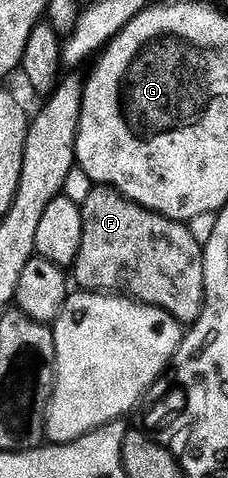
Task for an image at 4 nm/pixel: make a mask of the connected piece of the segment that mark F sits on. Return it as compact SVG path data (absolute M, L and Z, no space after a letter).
M93 184L87 198L79 202L79 207L81 237L71 265L71 280L77 283L74 285L78 289L112 290L144 304L159 306L182 322L196 320L205 301L205 253L186 221L173 220L153 208L144 208L108 184Z

